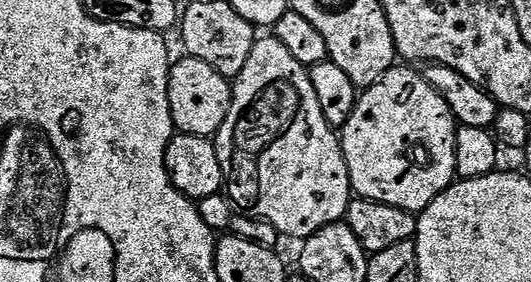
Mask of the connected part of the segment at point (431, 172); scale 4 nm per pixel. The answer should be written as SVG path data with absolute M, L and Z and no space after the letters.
M403 67L407 68L390 68L378 84L366 89L356 99L353 114L341 129L341 143L351 179L351 190L356 197L385 202L385 206L397 206L406 212L418 214L424 212L429 202L433 202L433 198L440 196L457 179L457 121L445 98L441 98L441 94L429 86L426 75L422 71L414 72L411 69L414 67Z

